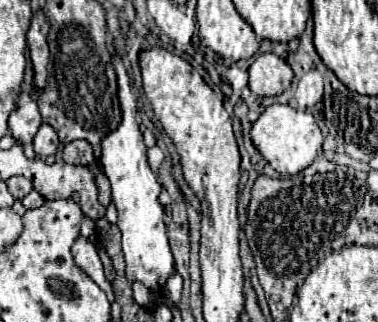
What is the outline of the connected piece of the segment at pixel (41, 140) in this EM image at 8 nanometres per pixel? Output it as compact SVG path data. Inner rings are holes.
M41 124L41 128L37 130L35 138L33 138L33 150L37 156L51 156L55 154L55 150L59 148L59 140L57 134L51 126Z

